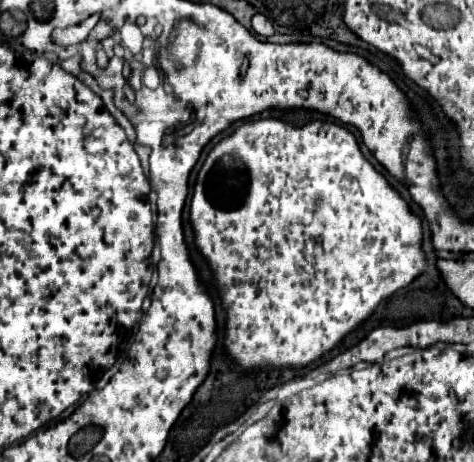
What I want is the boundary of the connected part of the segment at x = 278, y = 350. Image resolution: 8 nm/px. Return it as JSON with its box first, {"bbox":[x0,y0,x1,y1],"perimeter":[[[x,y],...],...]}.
{"bbox":[190,120,424,368],"perimeter":[[[258,120],[242,124],[232,136],[224,138],[214,150],[208,154],[204,166],[198,172],[194,196],[190,204],[190,220],[194,224],[194,242],[198,250],[208,260],[214,280],[222,298],[222,306],[228,314],[226,328],[226,354],[230,360],[240,364],[242,368],[254,368],[262,364],[270,366],[306,366],[318,360],[322,354],[332,350],[346,334],[350,334],[358,324],[388,296],[396,290],[408,286],[424,268],[424,254],[420,248],[422,242],[422,226],[420,218],[414,216],[408,204],[400,198],[396,190],[392,190],[382,174],[374,170],[374,166],[360,154],[356,138],[334,122],[312,120],[310,124],[296,126],[286,120]]]}

